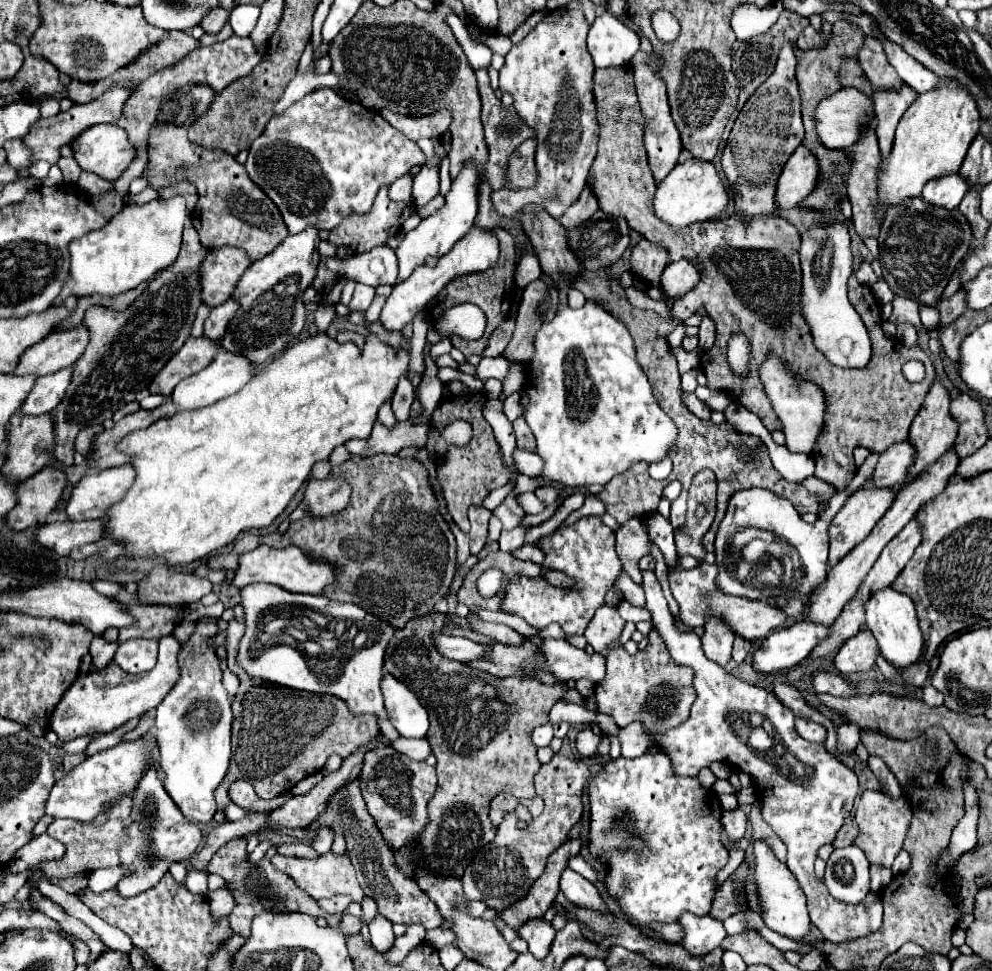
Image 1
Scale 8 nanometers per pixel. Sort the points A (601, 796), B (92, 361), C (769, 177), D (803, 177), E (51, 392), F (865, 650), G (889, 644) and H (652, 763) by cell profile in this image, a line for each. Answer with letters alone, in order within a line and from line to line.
A H
B
C
D
E
F
G

